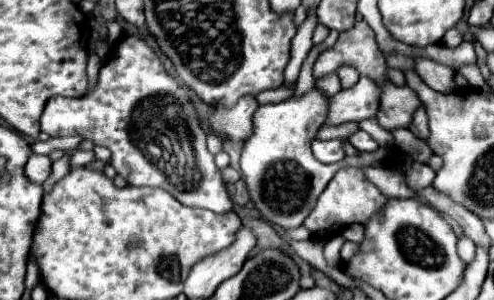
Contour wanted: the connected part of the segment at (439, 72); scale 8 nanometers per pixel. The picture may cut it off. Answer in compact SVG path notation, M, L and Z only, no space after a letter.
M419 57L419 59L415 59L415 71L417 71L417 75L419 75L431 89L435 89L435 91L439 91L439 93L449 95L449 93L457 93L457 91L459 91L459 87L457 87L455 81L453 81L453 75L455 75L455 73L453 73L449 67L445 67L445 65L439 65L439 63L431 61L431 59Z

